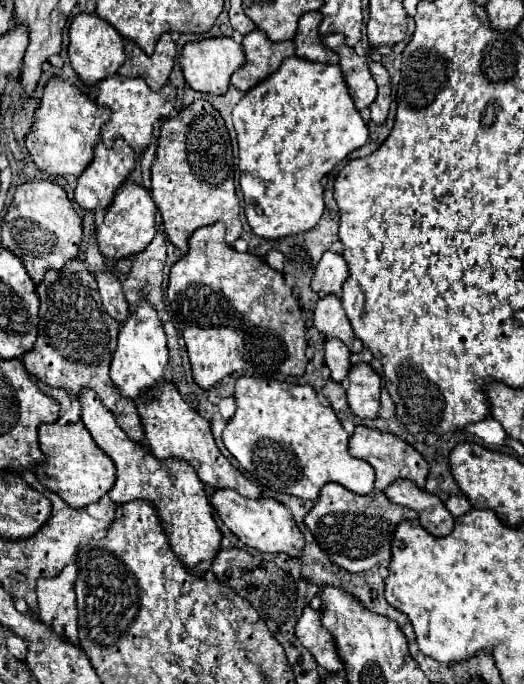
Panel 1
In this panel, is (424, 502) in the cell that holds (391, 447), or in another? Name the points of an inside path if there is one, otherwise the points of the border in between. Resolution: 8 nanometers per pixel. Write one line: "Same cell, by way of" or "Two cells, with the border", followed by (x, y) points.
Two cells, with the border (386, 493), (386, 489), (391, 484), (394, 484), (395, 480), (400, 479), (411, 480), (420, 489), (425, 489)

